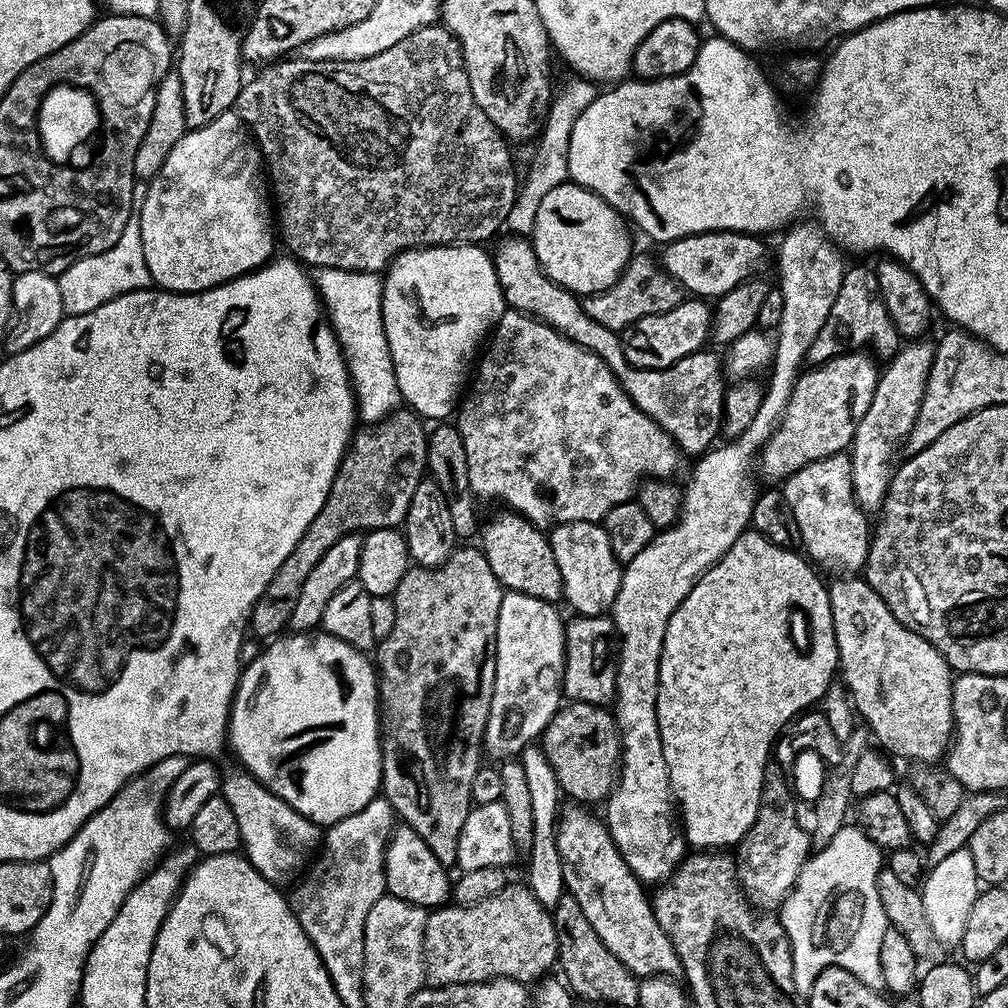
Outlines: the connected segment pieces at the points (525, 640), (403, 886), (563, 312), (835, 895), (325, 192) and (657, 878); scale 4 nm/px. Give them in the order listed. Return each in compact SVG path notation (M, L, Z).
M505 591L498 610L494 686L482 737L487 755L519 757L525 747L541 739L549 721L562 707L565 621L560 620L556 609L555 603Z
M393 827L388 848L384 851L384 887L387 895L402 898L425 910L447 905L453 885L450 876L448 880L448 871L434 850L430 850L430 846L426 846L426 842L422 842L422 838L418 838L412 828Z
M511 234L505 237L492 256L505 303L513 311L534 316L544 324L550 325L561 336L566 336L575 344L590 349L606 362L616 377L624 376L624 372L628 372L631 363L621 348L619 333L610 330L609 327L602 326L600 322L595 322L594 318L586 315L583 303L575 293L553 283L545 275L544 269L540 267L537 260L536 249L532 247L532 243L527 237Z
M842 826L838 834L827 837L825 846L821 852L813 851L798 874L796 884L785 897L778 908L780 925L786 930L788 941L792 947L792 961L794 966L794 986L800 985L800 976L806 968L806 956L812 954L844 954L844 950L850 948L848 940L854 940L856 930L864 924L864 914L868 906L868 898L878 898L876 879L880 876L882 867L882 850L874 850L874 841L866 835L859 826Z
M425 23L423 28L413 28L406 34L406 38L402 38L402 42L394 42L394 46L390 46L386 50L382 50L378 54L374 54L370 58L362 58L361 60L305 60L304 59L304 142L292 142L290 144L290 156L294 156L290 160L290 164L286 164L288 160L276 162L276 177L270 181L270 192L274 197L274 216L278 221L278 236L289 248L291 255L299 260L305 266L311 266L313 269L321 268L337 268L338 270L354 270L355 272L374 272L383 273L388 265L392 263L393 258L400 252L405 252L407 248L436 248L440 244L480 244L488 240L496 231L503 229L507 222L507 215L514 206L518 191L518 176L516 178L516 168L512 165L512 152L509 141L501 136L498 129L494 126L494 122L490 122L490 118L486 118L486 114L482 114L482 106L478 106L478 102L474 102L474 94L470 90L470 78L464 69L464 55L460 49L460 44L454 38L454 34L449 32L447 28L439 23Z
M782 306L781 322L774 332L774 351L764 397L754 420L740 437L722 443L721 448L713 447L695 461L692 477L682 488L677 522L670 528L657 531L651 542L625 565L621 573L618 594L610 609L615 633L620 636L612 712L620 734L621 757L616 785L604 804L604 821L623 860L646 884L667 881L684 854L683 850L671 846L674 808L657 720L661 650L666 626L702 573L715 565L751 525L752 507L758 495L758 488L752 485L754 457L780 423L796 379L802 372L800 363L805 363L811 343L829 314L788 312L788 308Z

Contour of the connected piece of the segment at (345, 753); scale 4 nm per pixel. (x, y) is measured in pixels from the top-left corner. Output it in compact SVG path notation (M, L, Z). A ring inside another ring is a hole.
M323 630L284 634L273 639L269 648L265 647L254 662L250 662L240 674L240 683L236 685L236 695L232 697L232 711L228 717L228 739L230 748L236 751L243 767L253 778L265 784L278 798L285 800L294 810L298 810L307 820L317 826L331 826L342 818L362 810L381 791L380 787L380 750L382 737L378 723L378 673L373 661L357 648L351 648L346 642L329 636Z

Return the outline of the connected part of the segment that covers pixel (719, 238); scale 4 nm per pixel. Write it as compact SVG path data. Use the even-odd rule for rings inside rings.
M699 232L663 245L662 267L685 293L696 298L719 298L734 286L753 279L768 260L768 248L761 237L746 232Z

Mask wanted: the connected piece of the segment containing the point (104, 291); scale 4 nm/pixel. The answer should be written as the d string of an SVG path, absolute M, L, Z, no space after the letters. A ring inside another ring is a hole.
M136 218L126 222L126 230L122 230L122 238L118 238L113 248L102 254L75 260L58 277L58 290L62 290L62 306L65 313L70 316L86 314L122 294L137 292L151 284L152 275L146 266L146 254L142 250L140 222Z

